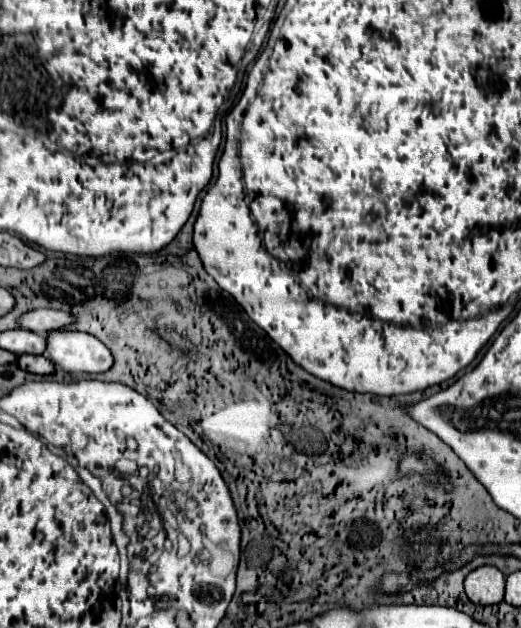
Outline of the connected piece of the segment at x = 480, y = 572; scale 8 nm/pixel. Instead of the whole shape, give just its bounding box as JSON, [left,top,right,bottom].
[464,565,504,605]

